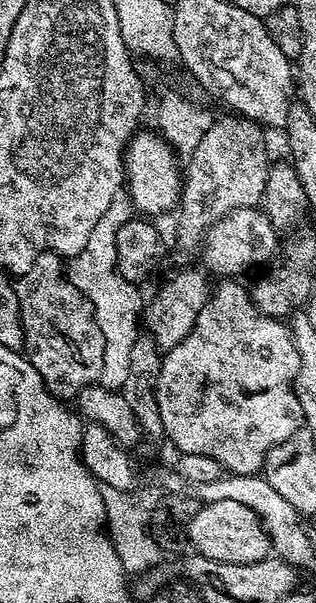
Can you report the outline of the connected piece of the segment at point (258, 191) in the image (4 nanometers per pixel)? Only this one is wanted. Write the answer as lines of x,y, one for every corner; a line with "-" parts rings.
226,116
213,124
210,122
206,126
195,151
188,155
187,162
183,167
179,210
176,212
176,215
178,214
177,247
181,251
195,250
196,252
205,242
205,235
221,218
233,210
243,209
244,207
256,208
263,197
271,164
269,151
265,147
266,132
260,124
244,116

